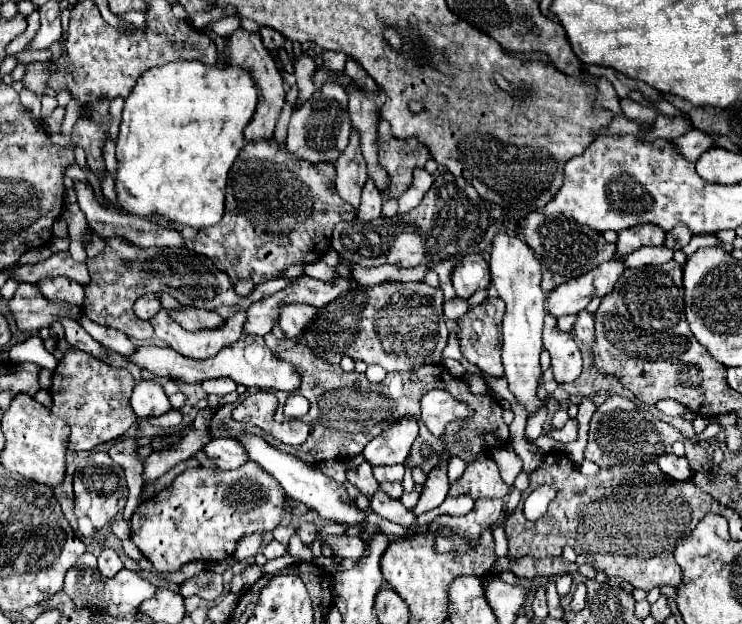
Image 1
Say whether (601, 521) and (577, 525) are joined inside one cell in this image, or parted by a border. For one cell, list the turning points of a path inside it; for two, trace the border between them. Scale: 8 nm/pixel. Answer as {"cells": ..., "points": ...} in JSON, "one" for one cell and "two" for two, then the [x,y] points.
{"cells":"one","points":[[589,526]]}

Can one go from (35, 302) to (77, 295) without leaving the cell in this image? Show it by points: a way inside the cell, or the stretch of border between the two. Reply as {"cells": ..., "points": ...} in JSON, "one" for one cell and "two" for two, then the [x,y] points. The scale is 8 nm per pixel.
{"cells":"two","points":[[37,284],[37,287],[41,290],[41,293],[43,293],[45,297],[48,297],[49,301],[60,302],[65,303],[65,305],[81,307]]}

